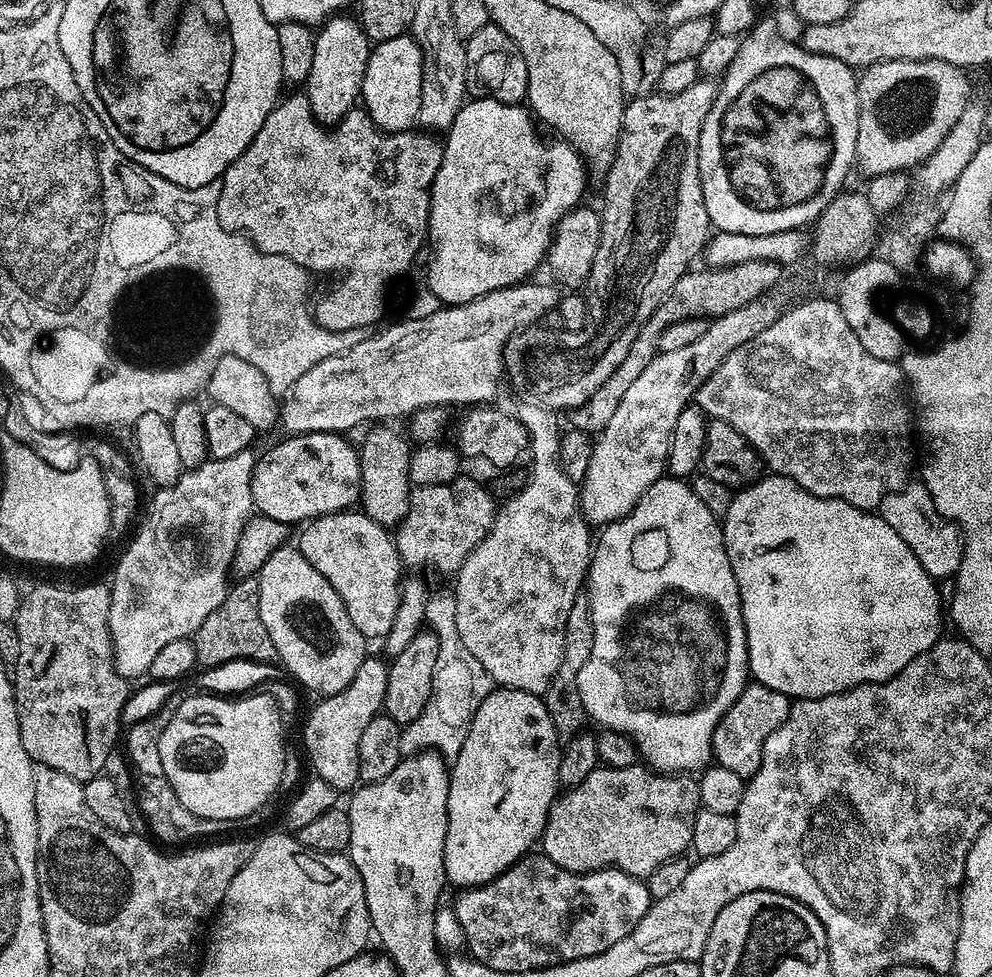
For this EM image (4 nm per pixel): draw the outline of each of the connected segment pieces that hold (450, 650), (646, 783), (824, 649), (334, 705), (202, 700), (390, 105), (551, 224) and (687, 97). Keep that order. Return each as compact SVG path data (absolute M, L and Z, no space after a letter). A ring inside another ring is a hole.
M433 591L428 597L426 614L427 627L438 638L438 662L434 662L434 682L430 690L430 698L426 708L414 722L403 725L400 733L401 757L415 756L418 752L436 751L451 762L458 758L462 750L462 742L466 742L466 734L474 722L474 714L478 714L478 706L486 702L486 698L494 690L491 674L484 669L482 662L466 650L462 638L458 638L458 602L455 591ZM448 607L448 612L440 612L440 608Z
M640 762L621 768L597 766L581 784L557 795L546 818L542 852L571 872L617 868L631 876L647 878L658 866L670 859L683 857L691 849L694 818L700 809L698 783L691 775L657 772Z
M761 475L751 484L741 487L735 493L722 518L726 558L730 558L730 570L734 570L734 582L740 595L740 613L746 630L746 646L748 647L748 671L751 679L762 686L770 686L770 690L778 690L778 694L786 694L796 700L810 698L826 698L830 694L849 692L863 684L881 684L883 680L894 678L918 654L926 654L930 646L934 646L942 638L940 627L946 624L946 608L940 605L940 592L936 589L937 581L926 570L922 570L922 562L914 558L914 550L886 526L886 522L871 511L850 506L850 502L842 502L838 498L822 498L808 493L804 488L797 488L791 480L771 478Z
M366 658L358 666L358 674L342 690L333 696L325 696L312 708L308 721L304 724L304 748L308 751L308 760L312 763L312 772L321 776L330 786L337 790L352 790L357 787L358 774L358 741L371 720L381 715L386 698L388 681L388 664L385 661Z
M217 694L199 695L192 697L189 695L184 699L182 706L178 706L174 718L170 718L170 726L166 726L165 732L162 733L160 753L162 754L163 776L170 782L174 794L178 794L178 802L182 802L182 806L186 806L186 810L190 810L202 818L210 818L211 820L222 820L225 822L240 820L243 816L248 816L251 812L258 811L275 794L276 787L279 786L280 779L284 776L285 721L282 719L280 711L277 710L276 703L267 694L260 694L260 696L256 696L257 694L244 694L239 698L225 698L223 695Z
M411 34L390 38L386 42L376 44L369 51L360 94L364 111L370 114L376 127L384 132L406 132L419 121L420 103L422 102L422 50Z
M487 98L469 99L458 110L454 122L448 127L443 137L444 153L442 154L442 166L432 183L432 197L430 198L430 218L428 219L427 243L432 244L432 261L428 264L427 289L432 291L441 305L465 304L474 302L479 296L485 296L487 292L497 292L503 288L512 288L518 283L527 281L528 276L541 263L545 263L548 248L552 244L552 234L556 223L563 216L572 211L581 203L584 196L584 176L586 177L586 165L580 158L579 152L566 140L551 138L543 140L536 133L538 127L531 111L520 104L503 104L500 100Z
M697 78L693 84L686 86L686 90L682 90L678 94L655 94L656 96L640 96L637 100L629 99L624 106L624 120L620 123L620 140L616 144L616 157L610 166L607 176L603 177L604 184L604 208L600 212L600 245L598 246L598 254L592 263L591 283L600 284L600 296L588 296L586 300L588 320L580 331L574 333L568 330L560 330L555 332L546 326L533 326L523 329L516 333L504 343L504 372L512 379L512 384L517 393L523 394L527 399L536 401L542 407L549 410L561 410L560 408L568 408L574 410L578 406L586 403L590 398L590 394L594 394L594 390L598 390L600 381L610 378L614 370L618 370L618 366L622 366L622 362L626 358L626 354L630 354L630 346L634 342L634 338L641 332L642 326L654 314L654 310L658 308L658 304L662 302L662 298L666 298L666 294L670 294L670 290L674 286L674 282L678 282L678 278L682 278L685 272L689 271L692 259L696 255L705 251L706 245L710 239L710 225L708 223L708 215L706 214L706 202L702 194L702 182L700 181L700 135L702 134L702 126L706 114L712 108L712 102L716 98L718 84L712 78Z

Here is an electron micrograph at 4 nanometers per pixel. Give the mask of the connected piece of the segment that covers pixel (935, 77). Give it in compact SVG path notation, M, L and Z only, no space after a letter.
M882 60L859 73L858 90L858 142L855 163L871 178L887 172L915 169L925 157L938 148L942 138L950 134L958 122L974 88L968 85L969 73L941 60Z

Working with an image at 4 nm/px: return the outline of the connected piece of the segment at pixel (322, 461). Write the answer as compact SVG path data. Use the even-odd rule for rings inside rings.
M301 432L280 440L273 448L259 453L252 471L252 503L259 515L274 522L300 526L318 516L351 509L360 498L360 454L347 444L343 435L334 432Z

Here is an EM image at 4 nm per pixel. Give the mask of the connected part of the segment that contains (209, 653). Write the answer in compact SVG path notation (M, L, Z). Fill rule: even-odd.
M255 575L237 579L229 587L226 598L206 622L197 630L200 637L200 652L196 656L204 656L204 660L220 660L228 663L231 660L253 660L272 662L277 659L274 642L270 642L270 630L262 623L262 614L258 606L259 579ZM230 612L230 618L228 618Z

